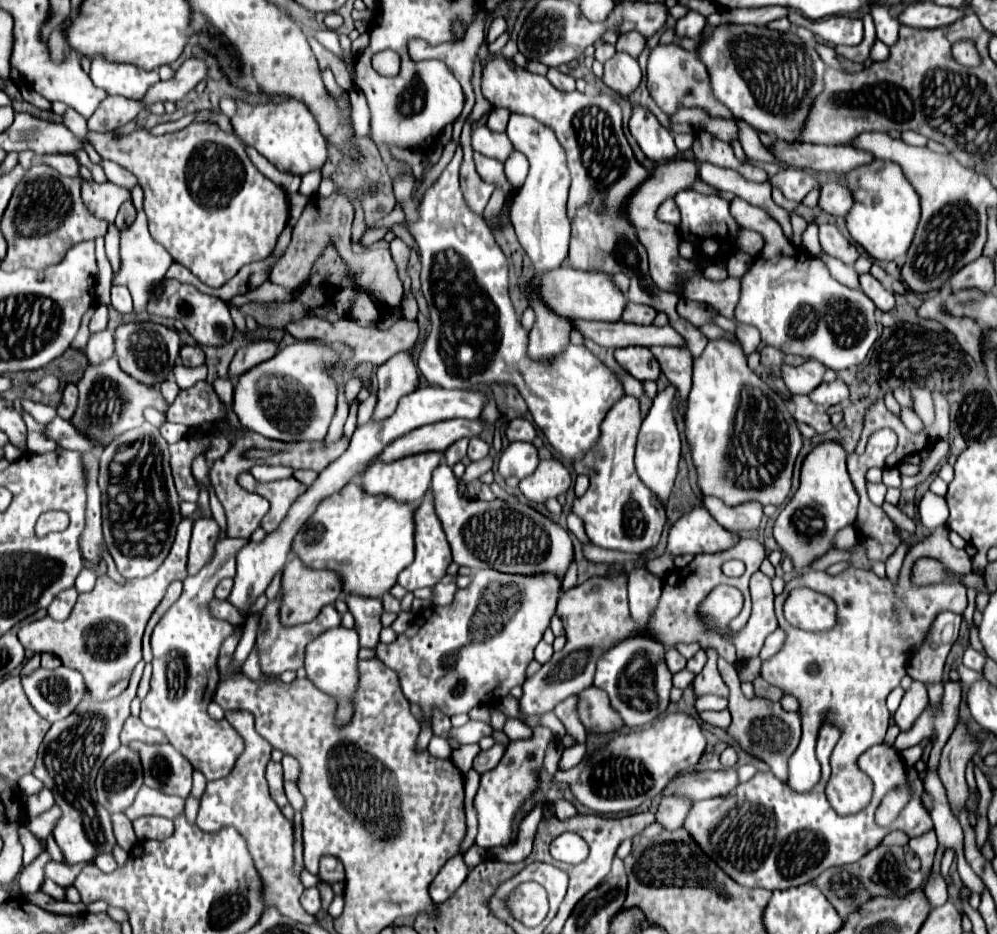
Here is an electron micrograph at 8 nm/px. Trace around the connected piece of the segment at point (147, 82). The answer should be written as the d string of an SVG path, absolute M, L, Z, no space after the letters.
M95 55L89 71L95 87L105 89L109 95L123 95L129 99L143 99L147 89L159 81L157 71L141 71L129 63L113 63L103 55Z

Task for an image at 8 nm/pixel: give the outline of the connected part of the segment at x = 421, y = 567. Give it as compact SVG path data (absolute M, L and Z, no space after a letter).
M429 491L421 505L417 507L417 529L415 529L415 561L399 573L399 579L397 583L401 587L405 587L407 591L415 591L419 587L435 587L441 577L445 575L447 571L447 565L451 563L451 549L449 549L449 543L445 539L445 533L441 529L441 521L437 519L435 515L435 509L433 509L433 493Z

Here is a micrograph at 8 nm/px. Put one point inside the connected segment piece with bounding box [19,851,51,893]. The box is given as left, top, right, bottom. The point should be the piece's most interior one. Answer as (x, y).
(31, 879)

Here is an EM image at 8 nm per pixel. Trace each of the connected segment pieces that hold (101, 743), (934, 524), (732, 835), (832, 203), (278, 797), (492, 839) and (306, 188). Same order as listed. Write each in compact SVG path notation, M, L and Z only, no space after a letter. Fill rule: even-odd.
M141 661L133 669L125 693L121 693L121 697L113 701L93 705L89 701L89 693L85 693L81 705L77 707L77 713L69 715L65 721L53 723L41 743L33 775L53 791L55 803L63 811L61 821L53 831L53 837L63 853L63 863L67 865L85 863L93 857L93 853L111 851L115 845L111 813L103 805L99 805L95 795L95 775L103 761L121 745L119 733L123 729L125 719L129 717L129 703L131 699L135 699L143 667L145 661Z
M927 491L923 495L923 499L918 504L918 515L920 521L929 531L935 531L937 527L947 523L949 517L949 509L945 503L945 497L939 497L931 491Z
M821 727L817 739L817 759L823 767L823 775L809 793L793 793L771 771L763 771L739 785L733 793L729 793L729 797L697 801L683 827L693 833L701 849L705 849L705 853L713 857L713 861L717 861L717 865L721 865L721 869L725 869L725 873L729 873L729 877L733 877L739 885L765 887L769 891L811 883L829 867L855 863L879 847L883 837L893 829L901 829L909 837L919 837L933 829L931 815L921 801L923 781L917 779L909 783L905 761L897 749L887 743L873 745L857 759L857 767L873 781L871 803L855 815L839 815L829 805L825 795L825 785L831 775L829 755L837 737L839 733L835 727ZM899 787L907 787L911 791L909 803L891 825L877 825L875 811L881 799Z
M837 181L837 183L829 183L829 185L823 185L821 187L821 197L819 197L819 207L825 211L825 213L831 213L831 215L841 215L845 217L849 213L849 209L853 207L855 199L853 199L853 193L851 189Z
M271 761L271 763L267 765L267 783L269 783L269 793L271 793L271 797L275 799L275 803L279 805L281 813L293 823L295 811L293 811L293 807L289 805L289 801L287 801L287 797L285 797L285 791L283 791L283 769L281 769L281 763Z
M531 727L533 735L529 739L515 739L509 743L503 759L495 769L481 775L479 791L473 799L473 807L479 819L479 833L475 845L483 849L491 849L497 845L513 843L513 823L517 813L521 811L523 803L533 797L539 787L539 773L543 771L543 759L549 743L555 739L551 729L547 727Z
M319 169L309 171L307 175L303 175L303 177L301 177L301 187L299 187L299 193L309 197L309 193L317 193L319 183L321 183L321 171L319 171Z

